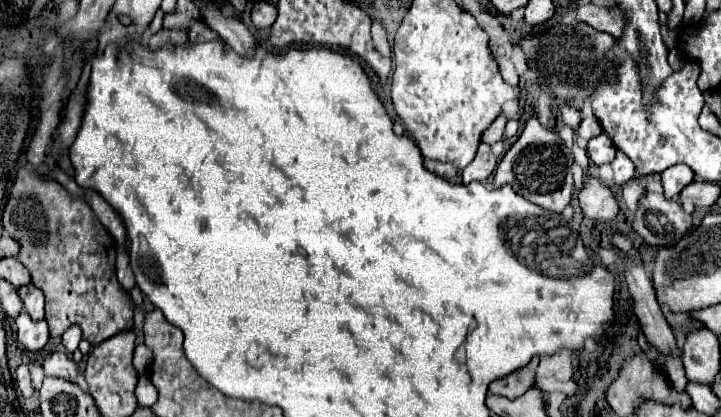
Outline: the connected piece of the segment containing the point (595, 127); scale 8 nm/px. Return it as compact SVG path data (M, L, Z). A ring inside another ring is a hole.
M587 99L587 101L585 101L586 103L584 102L581 125L579 125L579 129L577 129L577 141L579 141L579 145L581 145L581 147L585 147L585 145L587 145L587 141L589 141L591 137L595 137L595 135L603 133L603 129L601 129L601 125L599 125L599 121L595 119L591 100Z

